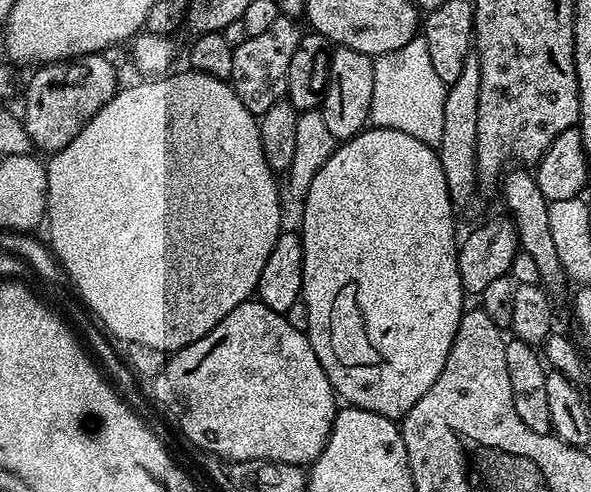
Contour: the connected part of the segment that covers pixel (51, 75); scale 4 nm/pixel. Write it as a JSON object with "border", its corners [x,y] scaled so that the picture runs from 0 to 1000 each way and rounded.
{"border":[[[174,108],[139,110],[132,118],[107,126],[83,126],[56,140],[61,144],[56,146],[54,161],[49,167],[46,161],[44,181],[37,191],[37,209],[41,207],[37,246],[56,299],[63,307],[93,309],[112,301],[112,293],[118,293],[118,285],[125,285],[125,276],[132,276],[137,260],[195,195],[200,181],[196,142],[190,136],[188,122],[176,116],[183,114]]]}

